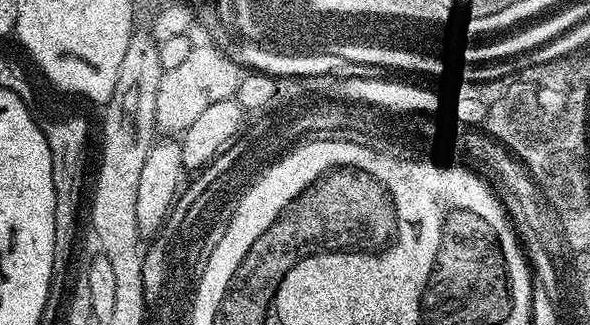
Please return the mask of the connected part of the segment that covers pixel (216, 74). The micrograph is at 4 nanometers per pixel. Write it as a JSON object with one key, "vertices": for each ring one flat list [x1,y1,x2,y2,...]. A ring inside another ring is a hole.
{"vertices":[[213,45,191,46,188,58,176,69,162,72,160,90,156,93,155,128,163,136,178,137,216,101,233,99,238,94,240,68,221,49],[163,131,163,132,162,132]]}

